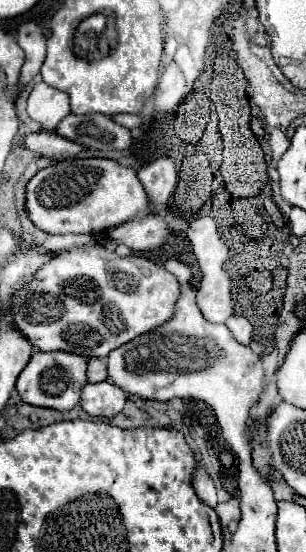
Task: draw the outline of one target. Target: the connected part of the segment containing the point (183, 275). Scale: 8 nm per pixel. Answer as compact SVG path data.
M170 259L166 261L166 270L172 272L180 284L188 282L190 280L190 268L185 263L180 262L176 259Z

